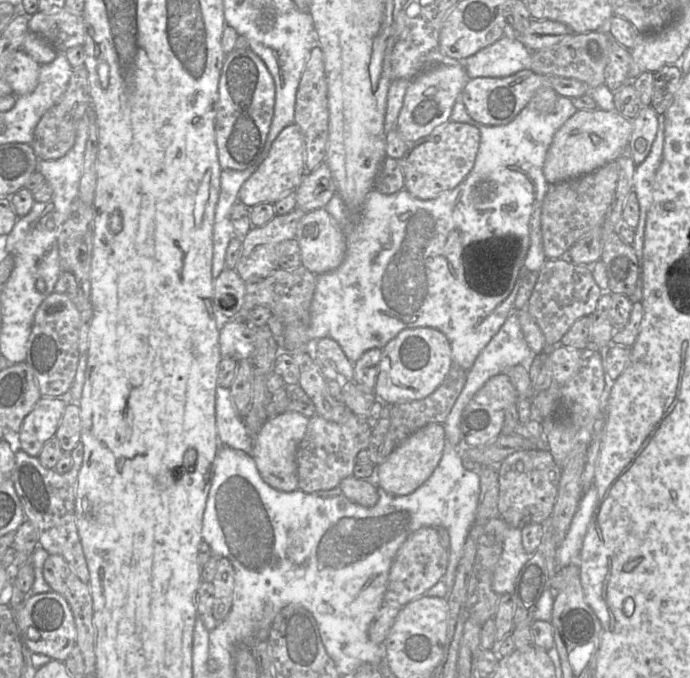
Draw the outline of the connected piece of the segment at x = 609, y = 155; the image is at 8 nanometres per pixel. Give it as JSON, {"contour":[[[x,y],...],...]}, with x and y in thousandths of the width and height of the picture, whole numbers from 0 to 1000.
{"contour":[[[838,162],[804,196],[791,226],[787,255],[797,271],[809,271],[858,255],[894,236],[910,218],[917,180],[894,162]]]}

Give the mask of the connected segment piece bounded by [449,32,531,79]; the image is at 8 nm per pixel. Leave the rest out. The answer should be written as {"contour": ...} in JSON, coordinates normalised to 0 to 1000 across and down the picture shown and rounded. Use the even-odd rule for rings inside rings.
{"contour":[[[733,47],[719,62],[674,88],[651,91],[668,91],[680,117],[735,114],[768,102],[770,75],[746,52]]]}

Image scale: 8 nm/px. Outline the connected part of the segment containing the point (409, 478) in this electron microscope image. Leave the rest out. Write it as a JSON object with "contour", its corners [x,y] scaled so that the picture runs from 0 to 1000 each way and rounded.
{"contour":[[[622,624],[588,646],[557,681],[545,686],[541,708],[570,730],[593,730],[625,702],[638,681],[646,655],[643,627]]]}

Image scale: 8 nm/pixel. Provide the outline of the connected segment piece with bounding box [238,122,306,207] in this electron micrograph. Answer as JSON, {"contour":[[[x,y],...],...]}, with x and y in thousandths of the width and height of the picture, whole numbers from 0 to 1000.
{"contour":[[[426,180],[413,187],[400,206],[384,236],[352,270],[345,285],[345,298],[358,305],[378,299],[397,301],[413,286],[426,283],[443,255],[441,204],[435,187]]]}

